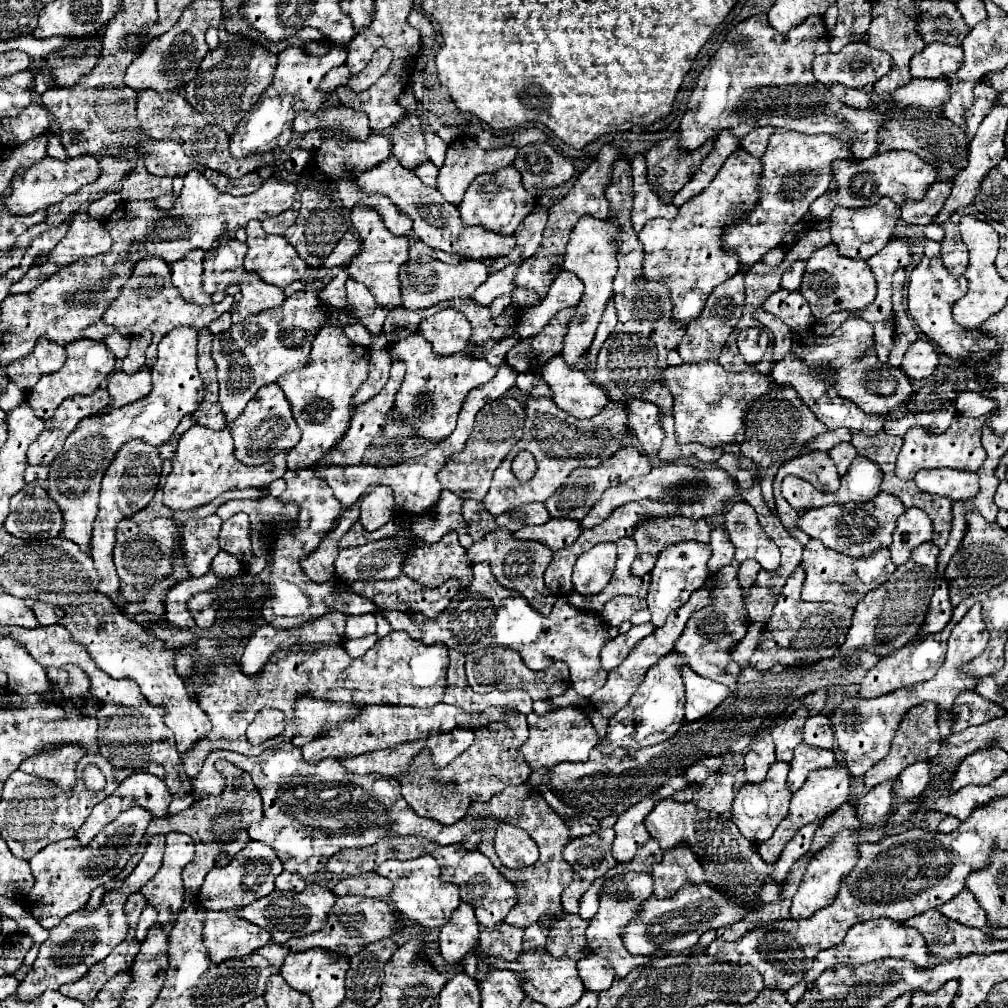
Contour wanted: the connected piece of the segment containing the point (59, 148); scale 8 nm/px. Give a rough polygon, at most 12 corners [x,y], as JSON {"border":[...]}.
{"border":[[59,136],[49,138],[47,154],[67,160],[67,150]]}

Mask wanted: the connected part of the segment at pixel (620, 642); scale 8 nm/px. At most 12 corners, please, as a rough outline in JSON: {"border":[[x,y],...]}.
{"border":[[651,622],[617,634],[601,650],[601,664],[609,672],[627,658],[635,642],[651,636]]}

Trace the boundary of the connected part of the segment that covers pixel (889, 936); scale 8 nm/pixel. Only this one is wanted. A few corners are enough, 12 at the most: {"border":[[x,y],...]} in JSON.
{"border":[[889,918],[859,922],[843,944],[819,952],[795,988],[837,964],[859,966],[901,958],[927,966],[927,946],[917,930]]}

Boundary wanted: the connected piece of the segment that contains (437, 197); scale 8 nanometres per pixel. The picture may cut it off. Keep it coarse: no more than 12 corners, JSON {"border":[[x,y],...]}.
{"border":[[395,156],[361,174],[365,192],[387,194],[431,248],[471,260],[507,256],[501,238],[461,224],[457,206]]}

